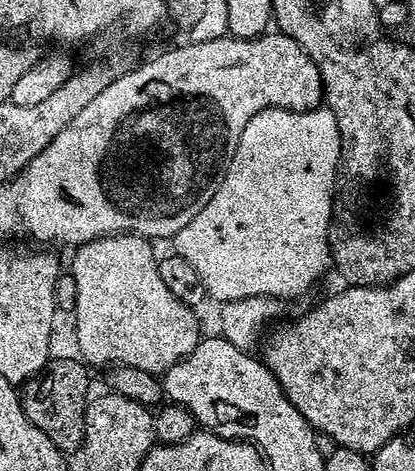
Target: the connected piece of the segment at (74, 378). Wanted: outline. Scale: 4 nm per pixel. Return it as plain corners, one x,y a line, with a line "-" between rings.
49,359
40,372
24,381
20,392
20,405
26,418
30,418
30,422
34,422
34,426
38,426
38,430
65,454
79,453
84,443
84,405
90,399
90,391
85,365
80,364
72,360

